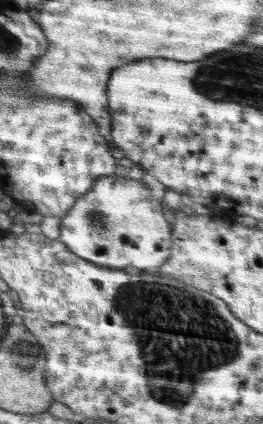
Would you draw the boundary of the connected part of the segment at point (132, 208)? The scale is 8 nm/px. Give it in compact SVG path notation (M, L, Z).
M115 173L97 179L87 193L77 197L73 207L61 217L60 230L61 236L58 239L75 255L95 265L111 265L113 269L133 265L145 271L153 271L169 257L171 251L170 218L161 200L151 199L151 189L143 185L141 180L133 181L127 177L119 177Z

